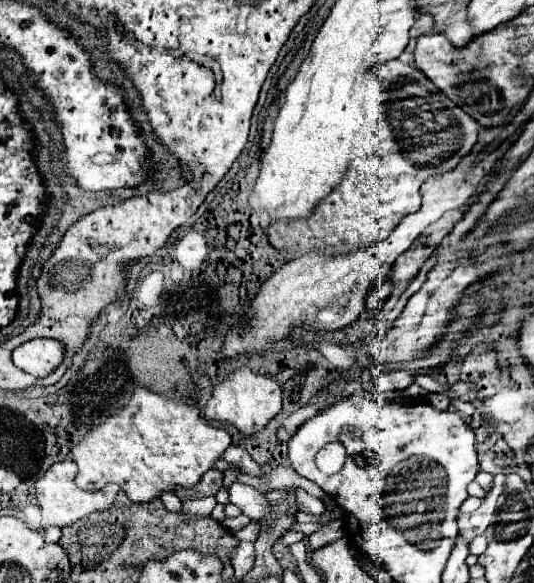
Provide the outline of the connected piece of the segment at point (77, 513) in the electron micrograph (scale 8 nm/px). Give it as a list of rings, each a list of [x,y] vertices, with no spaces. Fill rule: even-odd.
[[[60,461],[60,463],[54,463],[46,471],[46,475],[36,481],[36,499],[42,509],[42,527],[50,527],[50,525],[64,527],[92,511],[102,511],[112,505],[112,501],[120,489],[118,485],[110,483],[108,489],[102,489],[102,491],[82,491],[78,485],[74,485],[74,475],[76,475],[74,461]]]

